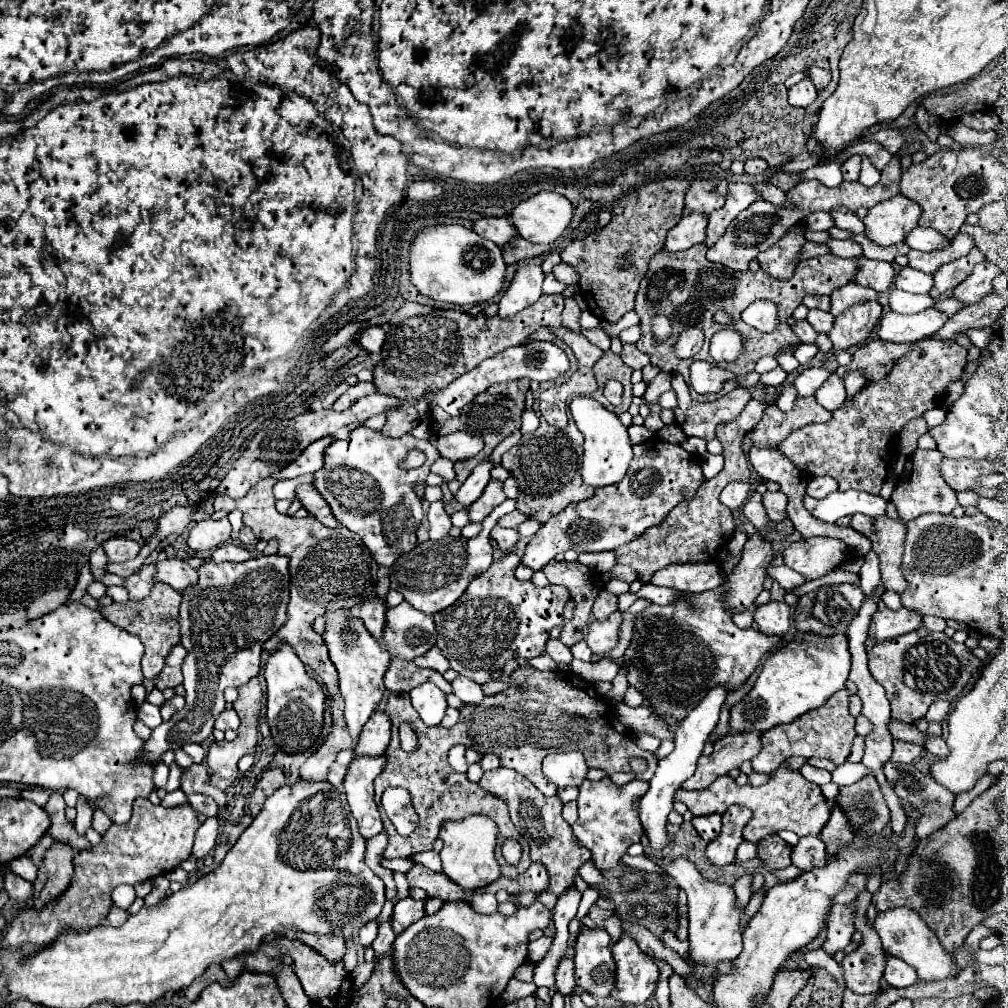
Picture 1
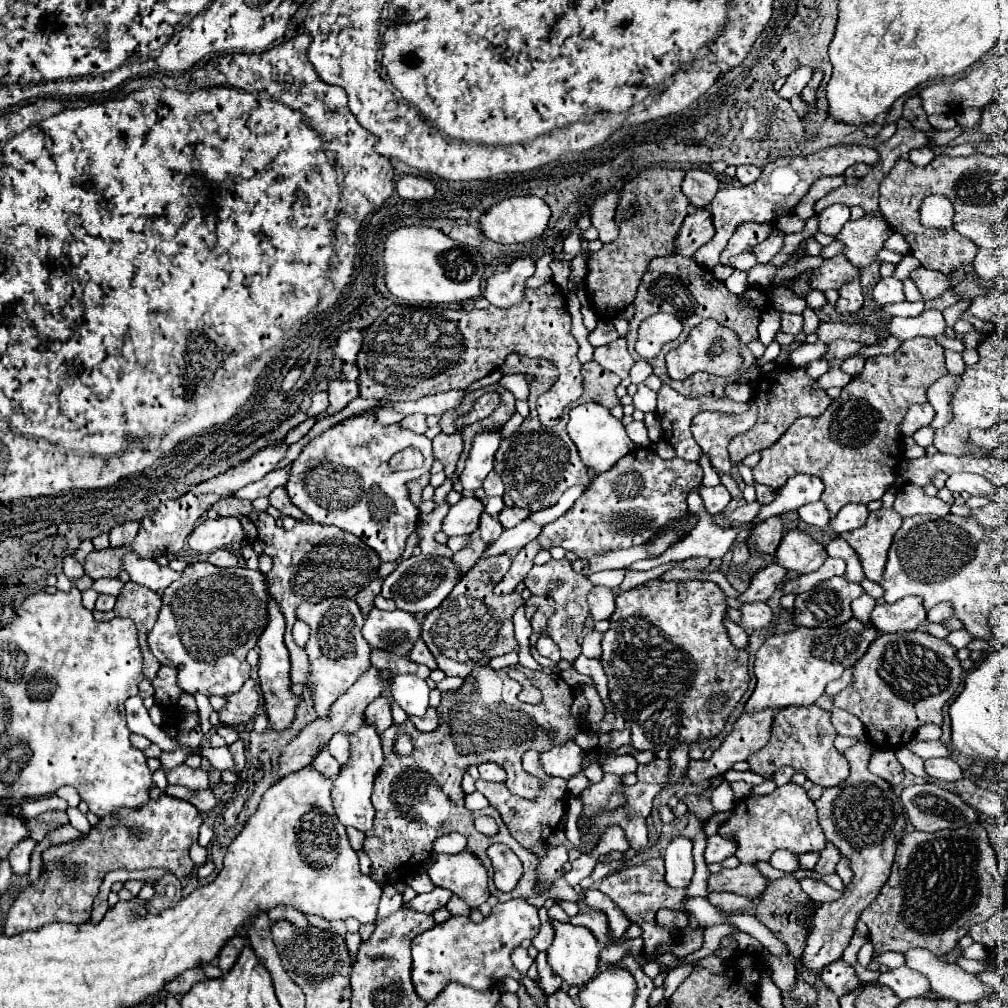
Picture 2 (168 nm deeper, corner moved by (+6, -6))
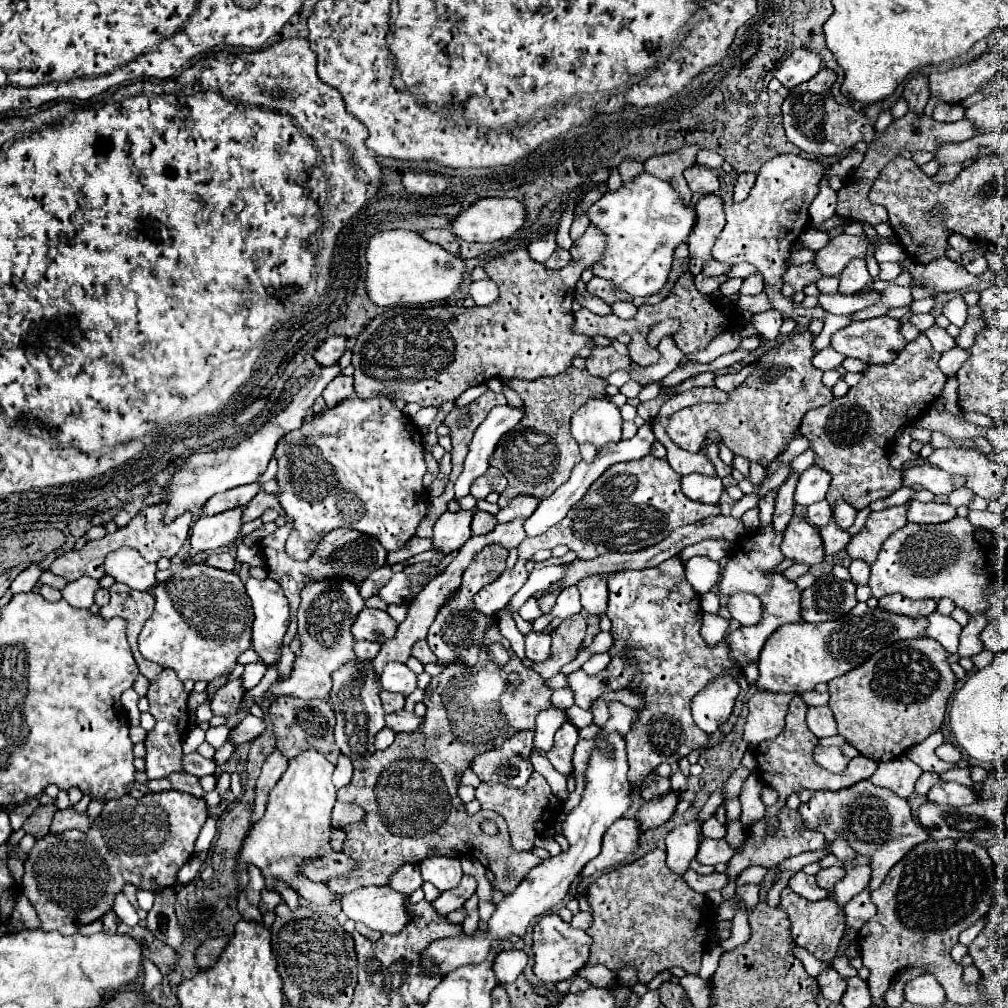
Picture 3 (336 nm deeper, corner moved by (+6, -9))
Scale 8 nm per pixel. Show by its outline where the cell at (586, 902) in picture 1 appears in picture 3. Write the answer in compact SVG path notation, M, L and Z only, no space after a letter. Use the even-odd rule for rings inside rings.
M694 820L690 824L674 828L666 836L666 866L678 874L684 876L690 860L698 852L698 832L700 832L702 820Z

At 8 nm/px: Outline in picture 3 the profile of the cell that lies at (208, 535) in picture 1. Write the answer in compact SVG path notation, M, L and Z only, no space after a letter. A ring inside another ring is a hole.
M234 508L234 510L226 510L220 512L216 516L202 516L196 520L196 524L192 526L192 534L190 534L190 546L196 552L204 552L204 550L216 550L216 548L224 548L228 544L242 544L242 510Z

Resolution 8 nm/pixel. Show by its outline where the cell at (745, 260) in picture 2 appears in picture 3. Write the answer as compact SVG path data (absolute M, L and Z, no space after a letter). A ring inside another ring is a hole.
M712 260L702 268L702 274L706 274L706 276L720 276L720 274L728 274L728 272L730 272L730 264L720 264L718 260Z

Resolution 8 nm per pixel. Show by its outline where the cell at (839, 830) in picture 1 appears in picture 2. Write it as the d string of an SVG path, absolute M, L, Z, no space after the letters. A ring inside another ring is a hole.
M828 843L828 845L826 845L826 849L822 849L822 851L820 851L820 861L816 863L814 871L816 871L818 875L834 873L834 867L836 867L836 863L838 863L838 861L840 861L840 851L838 851L832 843Z

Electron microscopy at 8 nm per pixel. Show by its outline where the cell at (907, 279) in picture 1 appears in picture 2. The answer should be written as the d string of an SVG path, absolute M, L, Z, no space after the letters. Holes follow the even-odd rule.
M886 277L880 279L874 287L872 287L872 301L876 305L890 305L890 303L900 303L904 301L904 293L902 293L902 281L894 279L894 277Z

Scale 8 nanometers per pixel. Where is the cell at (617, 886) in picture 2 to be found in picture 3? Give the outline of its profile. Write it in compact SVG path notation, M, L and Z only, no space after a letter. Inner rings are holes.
M654 850L640 860L620 866L616 870L600 874L586 892L586 898L592 908L594 924L586 930L592 936L592 948L590 948L590 960L588 964L606 964L610 970L618 970L622 966L636 966L638 968L638 980L642 984L648 984L658 972L670 970L674 966L686 970L688 974L696 974L700 970L700 958L706 950L708 936L714 930L716 916L710 912L706 896L694 892L680 876L674 876L666 868L666 852Z

